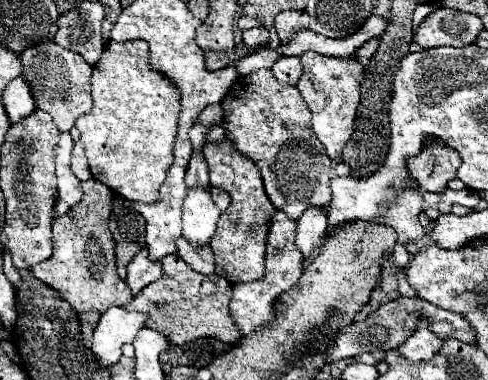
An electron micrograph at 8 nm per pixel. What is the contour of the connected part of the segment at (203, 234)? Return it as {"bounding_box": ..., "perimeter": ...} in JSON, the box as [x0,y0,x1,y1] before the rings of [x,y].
{"bounding_box":[183,188,221,248],"perimeter":[[[193,188],[183,202],[183,236],[195,246],[203,248],[211,242],[221,212],[211,200],[209,190]]]}

